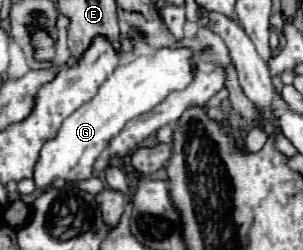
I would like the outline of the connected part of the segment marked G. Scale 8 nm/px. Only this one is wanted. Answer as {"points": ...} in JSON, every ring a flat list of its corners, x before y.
{"points":[[161,47,151,55,143,55,119,65,99,87,99,93,81,105,75,113,71,113,63,121,59,135,43,145,33,175,37,189,51,187,51,181,57,177,69,181,89,179,93,175,93,161,101,155,109,141,119,135,127,121,151,111,169,93,185,89,195,79,197,67,193,63,193,57,195,53,189,47]]}

